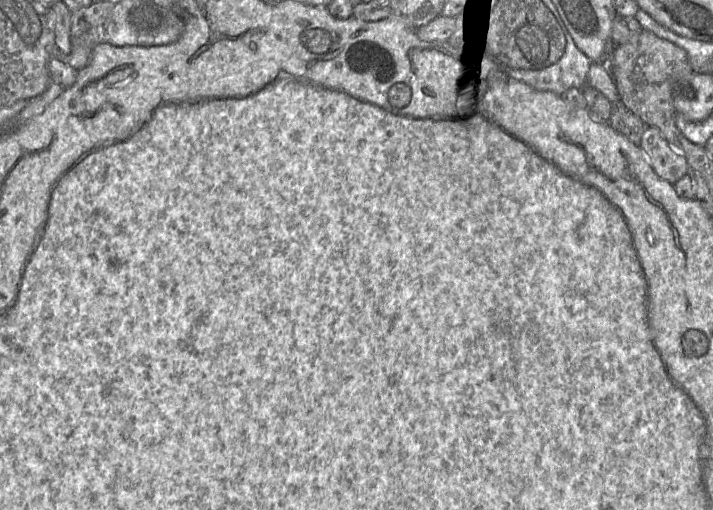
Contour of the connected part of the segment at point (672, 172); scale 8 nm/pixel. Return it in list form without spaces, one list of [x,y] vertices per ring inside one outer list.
[[[647,126],[639,147],[655,173],[671,184],[690,173],[686,158],[668,143],[658,128]]]

